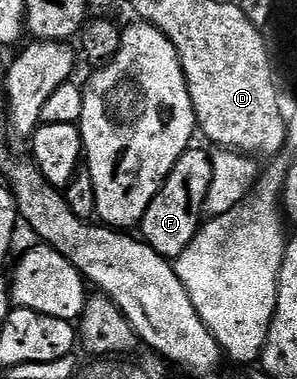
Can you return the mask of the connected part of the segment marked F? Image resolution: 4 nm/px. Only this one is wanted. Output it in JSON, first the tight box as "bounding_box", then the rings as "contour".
{"bounding_box":[138,147,212,259],"contour":[[[190,147],[180,156],[178,163],[170,171],[170,175],[162,183],[158,195],[146,207],[146,215],[138,226],[143,240],[147,241],[158,255],[175,259],[190,247],[200,230],[202,218],[205,216],[203,204],[206,203],[207,192],[212,179],[212,158],[209,150]]]}

